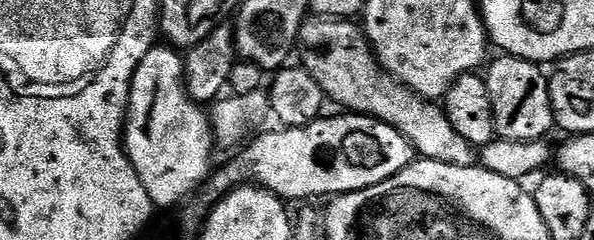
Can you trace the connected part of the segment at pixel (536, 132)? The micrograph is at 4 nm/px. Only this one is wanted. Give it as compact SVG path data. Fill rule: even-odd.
M498 55L493 61L494 58L485 70L484 80L490 97L495 134L512 141L537 141L545 138L545 133L555 128L547 74L542 74L535 62L519 57Z

